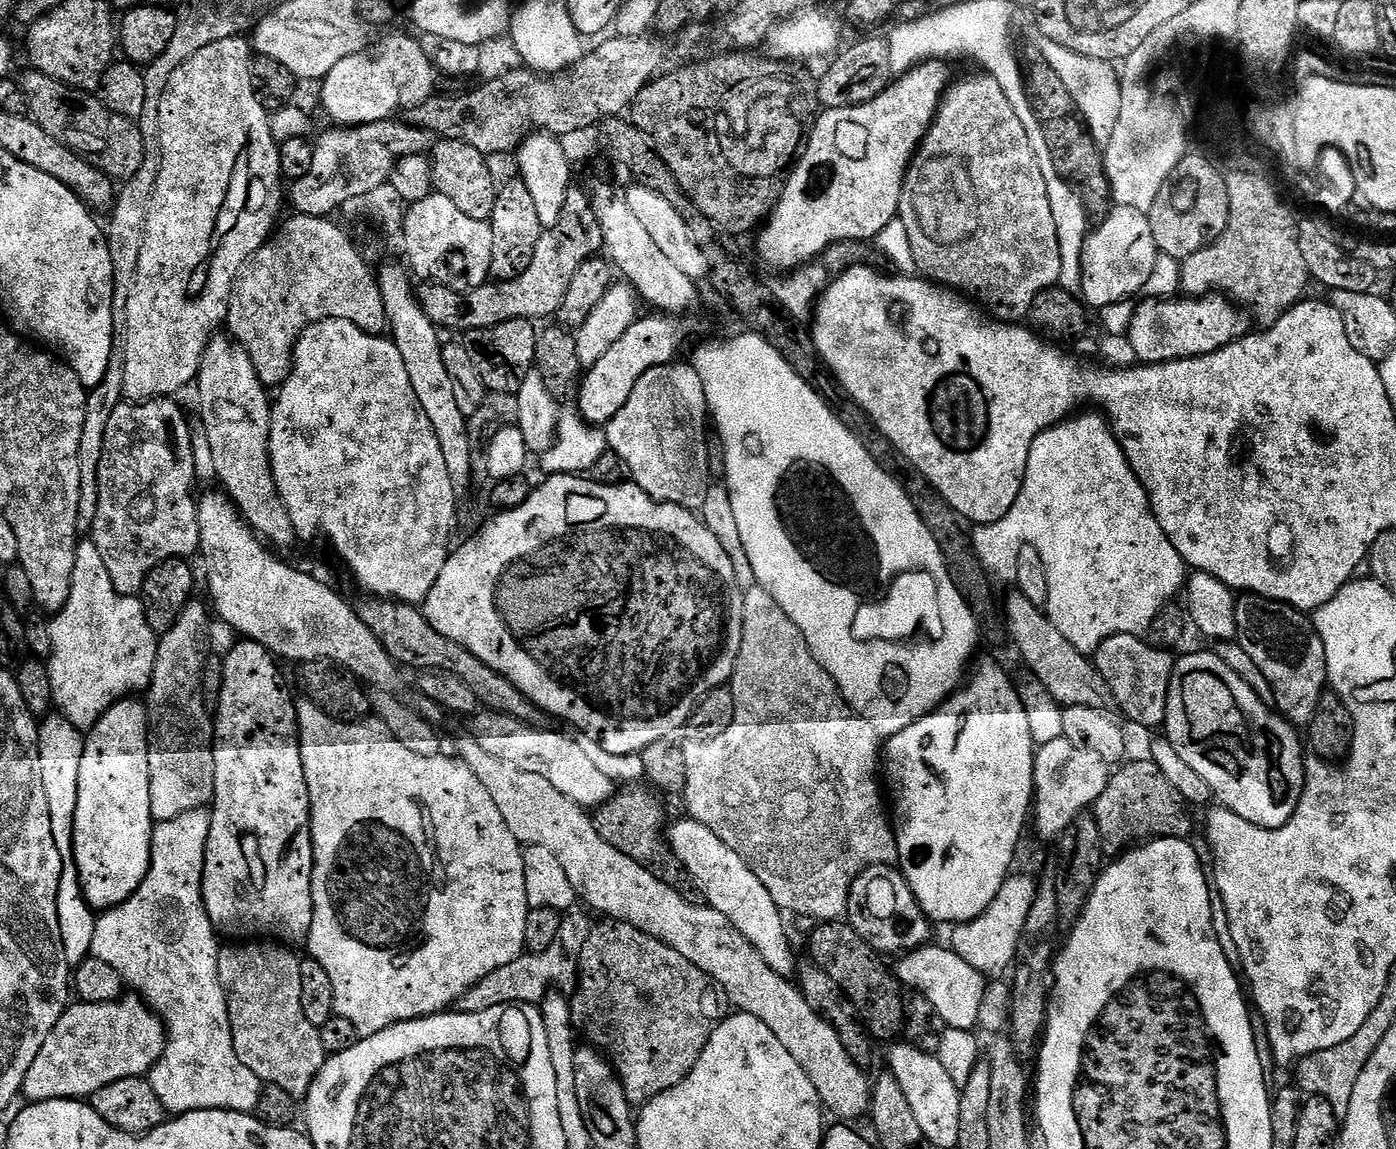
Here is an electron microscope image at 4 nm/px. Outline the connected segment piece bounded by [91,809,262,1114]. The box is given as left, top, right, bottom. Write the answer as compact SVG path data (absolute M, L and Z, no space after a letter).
M207 809L187 811L178 818L159 821L153 827L151 868L142 886L119 907L101 911L94 926L91 959L114 966L122 974L125 985L164 1022L168 1045L164 1057L152 1067L146 1079L154 1086L154 1094L162 1098L168 1114L205 1112L211 1108L252 1114L260 1101L262 1081L250 1066L242 1066L242 1058L232 1048L228 995L218 974L222 944L208 917L201 890L211 821Z

